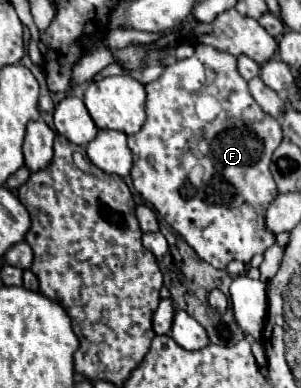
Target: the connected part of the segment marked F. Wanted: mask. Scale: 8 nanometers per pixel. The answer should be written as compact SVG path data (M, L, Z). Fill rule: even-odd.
M198 44L194 56L166 66L158 80L146 84L148 120L140 132L128 136L128 148L134 154L134 188L194 248L194 252L214 268L226 268L230 260L250 264L254 254L264 254L264 250L274 244L274 234L264 226L264 214L278 194L268 166L272 152L282 140L282 128L272 116L266 116L262 108L258 108L236 64L234 56ZM208 70L214 72L212 80L206 76ZM202 94L214 96L220 102L220 112L210 122L200 120L196 114L196 98Z

